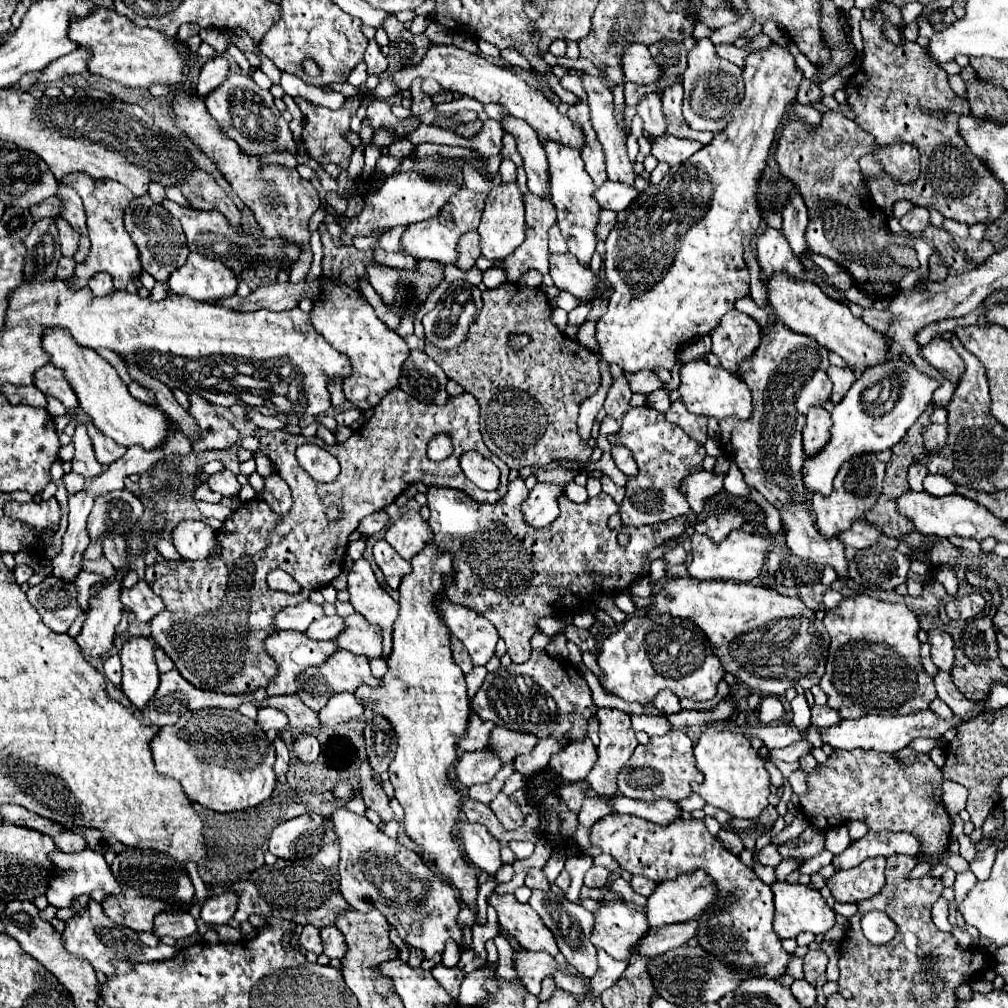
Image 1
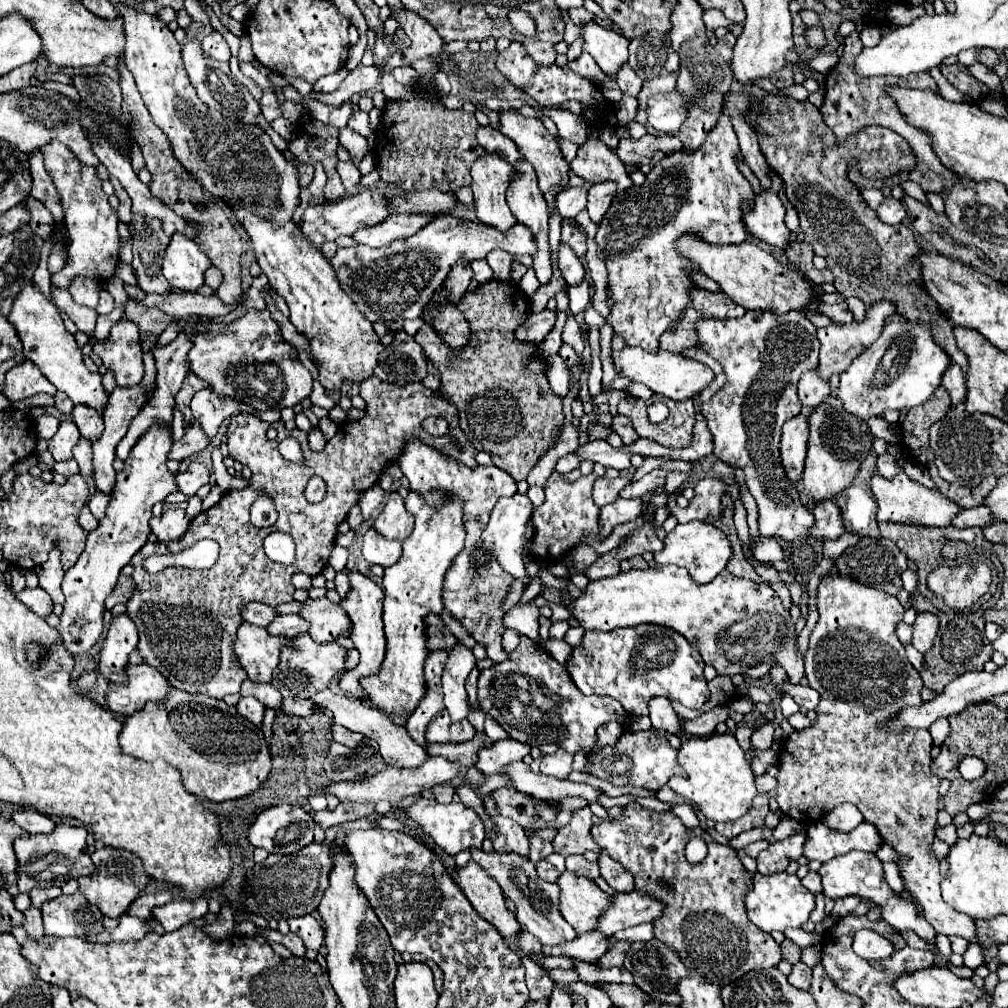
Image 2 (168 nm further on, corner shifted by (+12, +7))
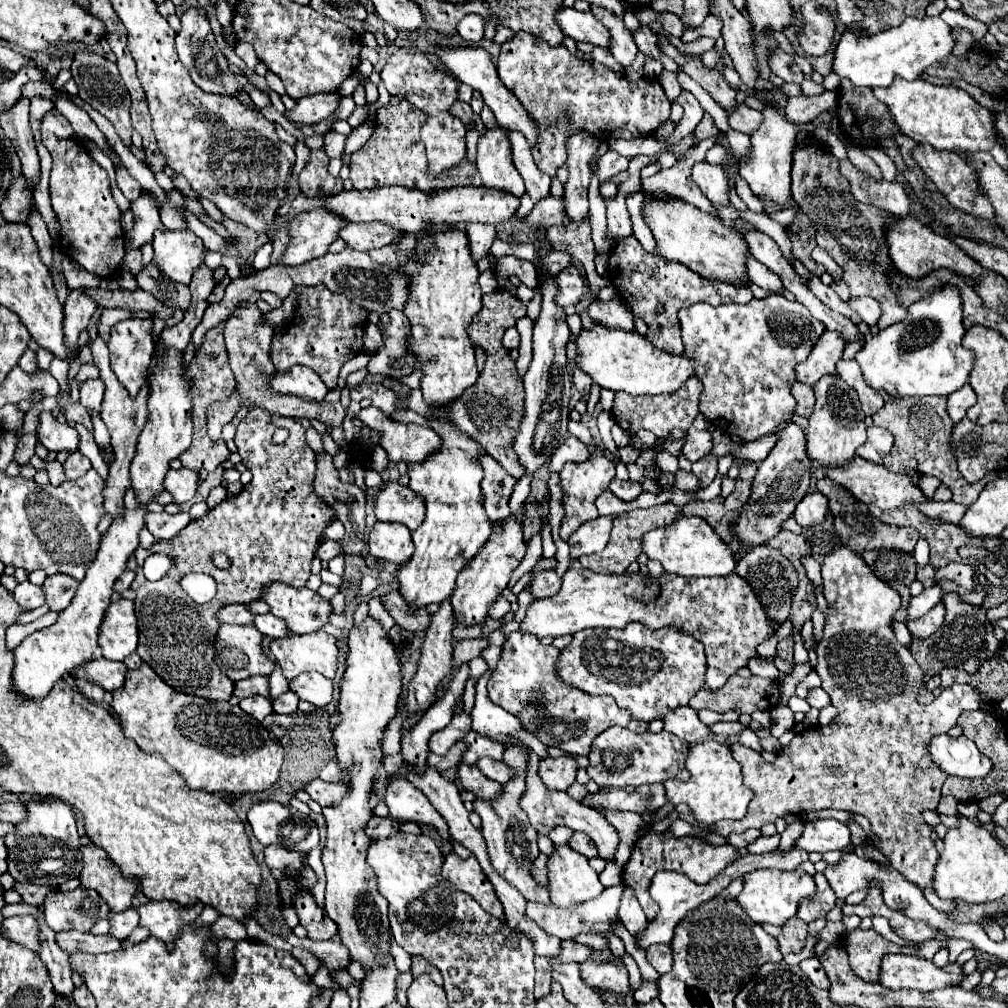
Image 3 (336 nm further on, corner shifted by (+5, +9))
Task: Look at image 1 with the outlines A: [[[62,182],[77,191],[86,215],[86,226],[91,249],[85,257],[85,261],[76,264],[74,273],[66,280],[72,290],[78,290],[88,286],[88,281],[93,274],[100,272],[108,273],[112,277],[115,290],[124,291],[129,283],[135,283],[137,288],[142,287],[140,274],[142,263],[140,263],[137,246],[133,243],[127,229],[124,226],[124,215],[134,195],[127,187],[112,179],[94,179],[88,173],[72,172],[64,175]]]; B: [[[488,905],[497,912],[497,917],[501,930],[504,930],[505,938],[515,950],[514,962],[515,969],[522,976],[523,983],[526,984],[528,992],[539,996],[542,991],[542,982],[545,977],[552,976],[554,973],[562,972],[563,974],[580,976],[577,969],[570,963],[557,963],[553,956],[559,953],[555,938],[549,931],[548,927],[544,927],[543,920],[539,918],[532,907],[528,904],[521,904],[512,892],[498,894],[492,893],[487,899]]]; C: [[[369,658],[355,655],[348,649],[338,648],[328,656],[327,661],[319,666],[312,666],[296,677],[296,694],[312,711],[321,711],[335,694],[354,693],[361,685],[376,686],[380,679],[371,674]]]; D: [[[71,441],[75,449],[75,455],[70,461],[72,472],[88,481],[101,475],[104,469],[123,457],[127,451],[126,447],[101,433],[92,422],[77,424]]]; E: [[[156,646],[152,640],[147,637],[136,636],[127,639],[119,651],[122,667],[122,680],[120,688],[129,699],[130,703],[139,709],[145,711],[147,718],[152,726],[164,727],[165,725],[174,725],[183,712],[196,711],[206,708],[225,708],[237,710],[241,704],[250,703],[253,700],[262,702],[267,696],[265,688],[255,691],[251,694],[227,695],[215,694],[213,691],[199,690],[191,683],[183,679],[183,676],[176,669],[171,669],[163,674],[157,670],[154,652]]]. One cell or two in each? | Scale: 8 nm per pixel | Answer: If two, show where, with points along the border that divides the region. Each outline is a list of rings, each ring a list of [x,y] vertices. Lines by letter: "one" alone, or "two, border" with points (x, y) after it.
A: one
B: two, border (505, 934), (510, 935), (526, 950), (543, 951), (552, 956)
C: one
D: two, border (85, 424), (84, 427), (90, 439), (94, 456), (105, 468)
E: two, border (160, 674), (158, 686), (146, 703), (145, 710)

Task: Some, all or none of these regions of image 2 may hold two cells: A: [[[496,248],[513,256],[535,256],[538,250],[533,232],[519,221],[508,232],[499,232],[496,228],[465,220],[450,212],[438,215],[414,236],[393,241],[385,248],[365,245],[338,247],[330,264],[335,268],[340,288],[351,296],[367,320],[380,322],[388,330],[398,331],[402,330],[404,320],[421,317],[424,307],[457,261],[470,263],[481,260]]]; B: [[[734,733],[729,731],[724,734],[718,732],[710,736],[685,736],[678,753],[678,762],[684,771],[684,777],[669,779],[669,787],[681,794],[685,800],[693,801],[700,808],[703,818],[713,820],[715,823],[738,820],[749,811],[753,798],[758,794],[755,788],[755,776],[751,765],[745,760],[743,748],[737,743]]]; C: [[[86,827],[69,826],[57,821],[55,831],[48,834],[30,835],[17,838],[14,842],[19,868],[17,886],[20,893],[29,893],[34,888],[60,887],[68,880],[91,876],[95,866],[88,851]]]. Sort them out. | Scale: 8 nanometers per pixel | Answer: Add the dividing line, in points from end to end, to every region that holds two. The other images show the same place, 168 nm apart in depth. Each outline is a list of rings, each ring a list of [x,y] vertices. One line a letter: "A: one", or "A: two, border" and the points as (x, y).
A: one
B: one
C: one

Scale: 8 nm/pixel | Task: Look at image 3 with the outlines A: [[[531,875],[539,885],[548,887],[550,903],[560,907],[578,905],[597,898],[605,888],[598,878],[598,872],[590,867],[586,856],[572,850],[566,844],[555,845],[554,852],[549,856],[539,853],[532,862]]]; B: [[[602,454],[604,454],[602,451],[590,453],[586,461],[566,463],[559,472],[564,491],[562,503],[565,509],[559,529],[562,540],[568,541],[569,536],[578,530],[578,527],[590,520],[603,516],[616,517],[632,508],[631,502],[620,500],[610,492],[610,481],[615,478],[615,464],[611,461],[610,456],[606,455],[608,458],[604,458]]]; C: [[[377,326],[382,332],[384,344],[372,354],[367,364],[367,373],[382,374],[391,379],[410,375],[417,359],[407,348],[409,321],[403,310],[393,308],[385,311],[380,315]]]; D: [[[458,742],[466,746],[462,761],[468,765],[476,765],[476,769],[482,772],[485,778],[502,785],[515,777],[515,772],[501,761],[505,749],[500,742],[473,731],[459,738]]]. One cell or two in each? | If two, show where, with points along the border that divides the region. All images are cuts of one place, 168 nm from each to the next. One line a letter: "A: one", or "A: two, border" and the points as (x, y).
A: two, border (547, 856), (545, 862), (547, 885)
B: two, border (608, 489), (595, 500), (594, 503), (599, 516)
C: one
D: two, border (500, 760), (483, 756), (475, 764)

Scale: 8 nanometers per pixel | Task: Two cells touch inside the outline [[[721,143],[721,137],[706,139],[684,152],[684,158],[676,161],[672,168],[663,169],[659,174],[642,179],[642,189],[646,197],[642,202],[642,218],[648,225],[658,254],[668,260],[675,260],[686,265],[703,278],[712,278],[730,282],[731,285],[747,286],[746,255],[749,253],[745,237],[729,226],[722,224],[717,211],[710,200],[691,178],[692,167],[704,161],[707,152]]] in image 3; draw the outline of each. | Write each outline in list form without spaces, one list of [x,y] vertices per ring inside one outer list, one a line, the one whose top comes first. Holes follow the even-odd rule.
[[[720,136],[717,139],[697,142],[695,146],[693,145],[684,152],[684,158],[676,161],[672,168],[663,169],[655,176],[642,179],[643,192],[646,194],[674,195],[674,197],[685,200],[703,212],[720,218],[719,211],[712,206],[710,200],[704,196],[699,186],[691,178],[692,167],[697,162],[704,161],[707,152],[719,143],[721,143]]]
[[[646,194],[641,208],[642,218],[654,236],[660,256],[681,262],[703,278],[730,282],[736,286],[749,285],[746,268],[749,248],[741,233],[731,230],[714,215],[674,195]]]

